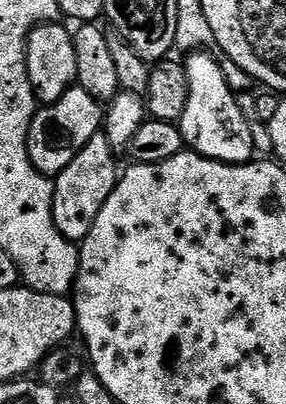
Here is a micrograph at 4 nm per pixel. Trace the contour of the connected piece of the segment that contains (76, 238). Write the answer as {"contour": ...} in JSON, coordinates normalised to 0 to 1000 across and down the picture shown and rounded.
{"contour":[[[364,327],[332,332],[315,356],[301,356],[301,366],[287,366],[287,376],[273,376],[259,396],[245,396],[227,421],[192,433],[182,532],[203,574],[231,594],[269,604],[290,599],[315,564],[329,564],[329,545],[343,545],[343,525],[357,525],[357,505],[371,505],[371,495],[392,483],[392,468],[413,448],[406,396],[392,384],[399,369],[371,332]]]}

